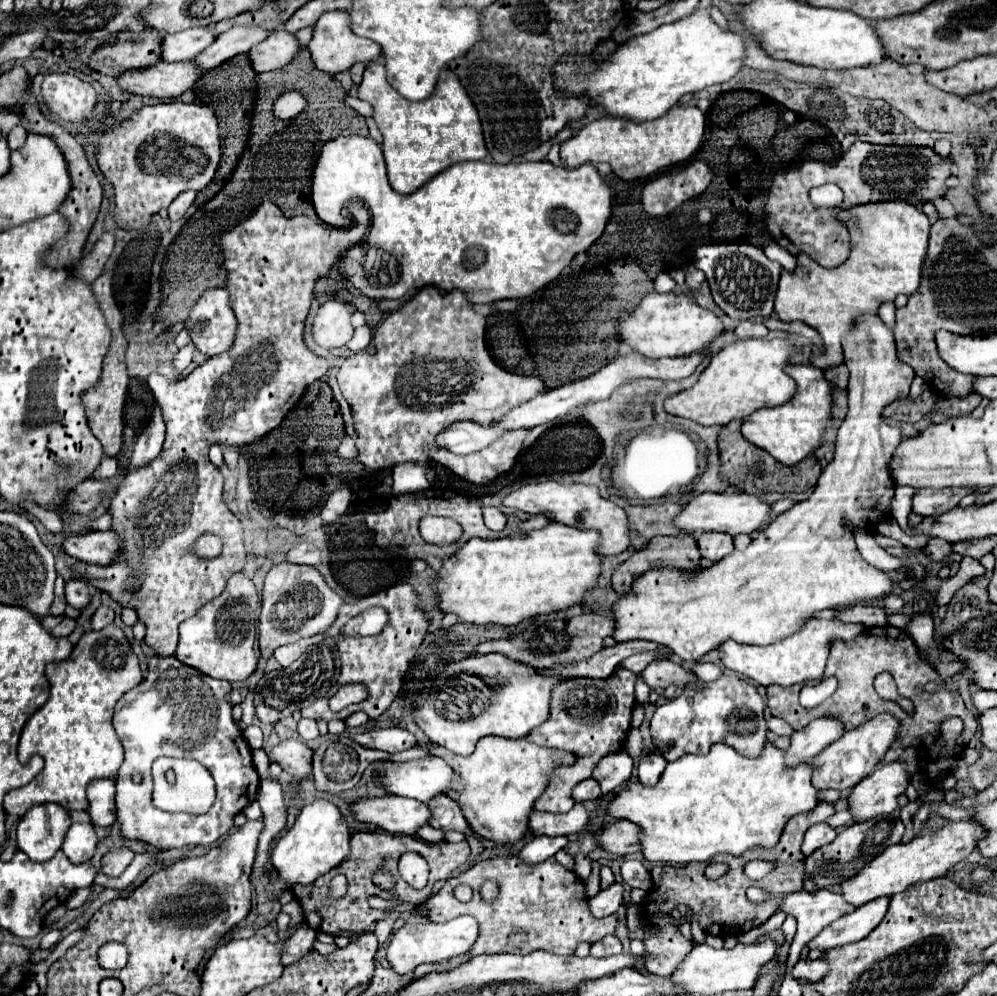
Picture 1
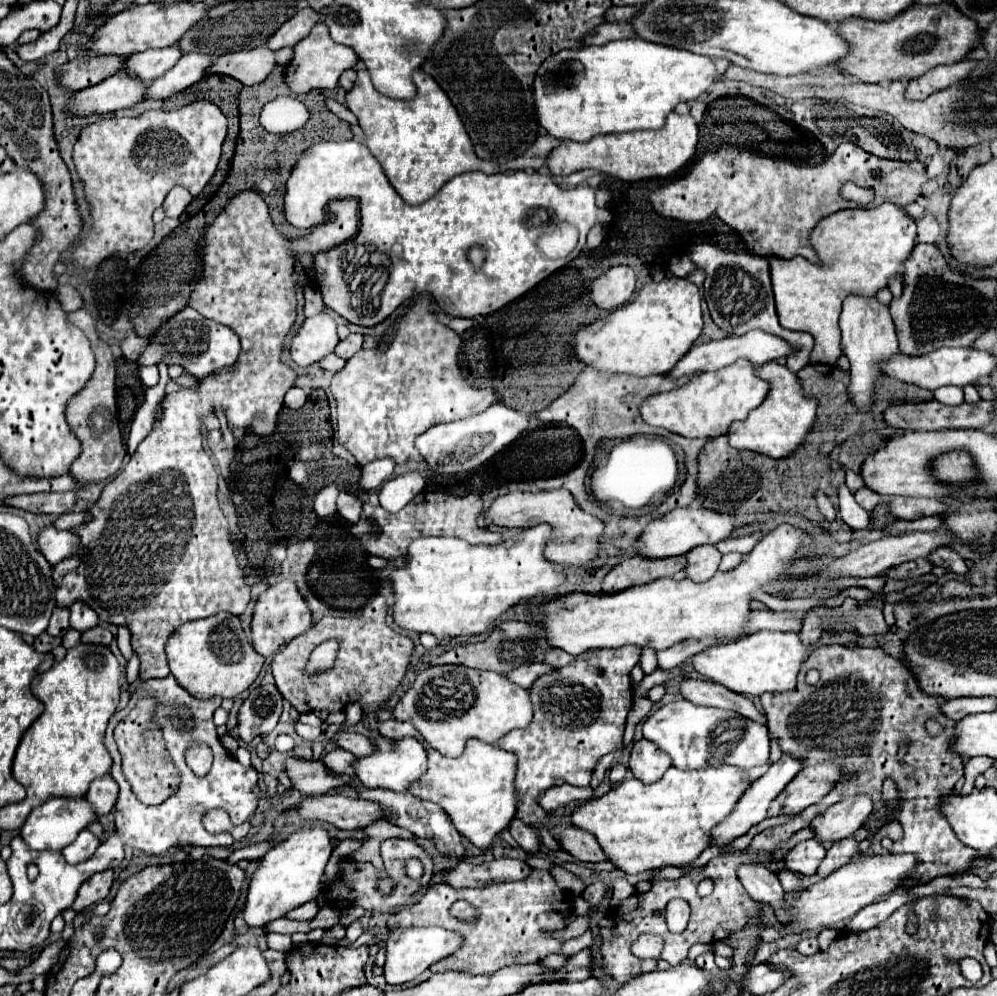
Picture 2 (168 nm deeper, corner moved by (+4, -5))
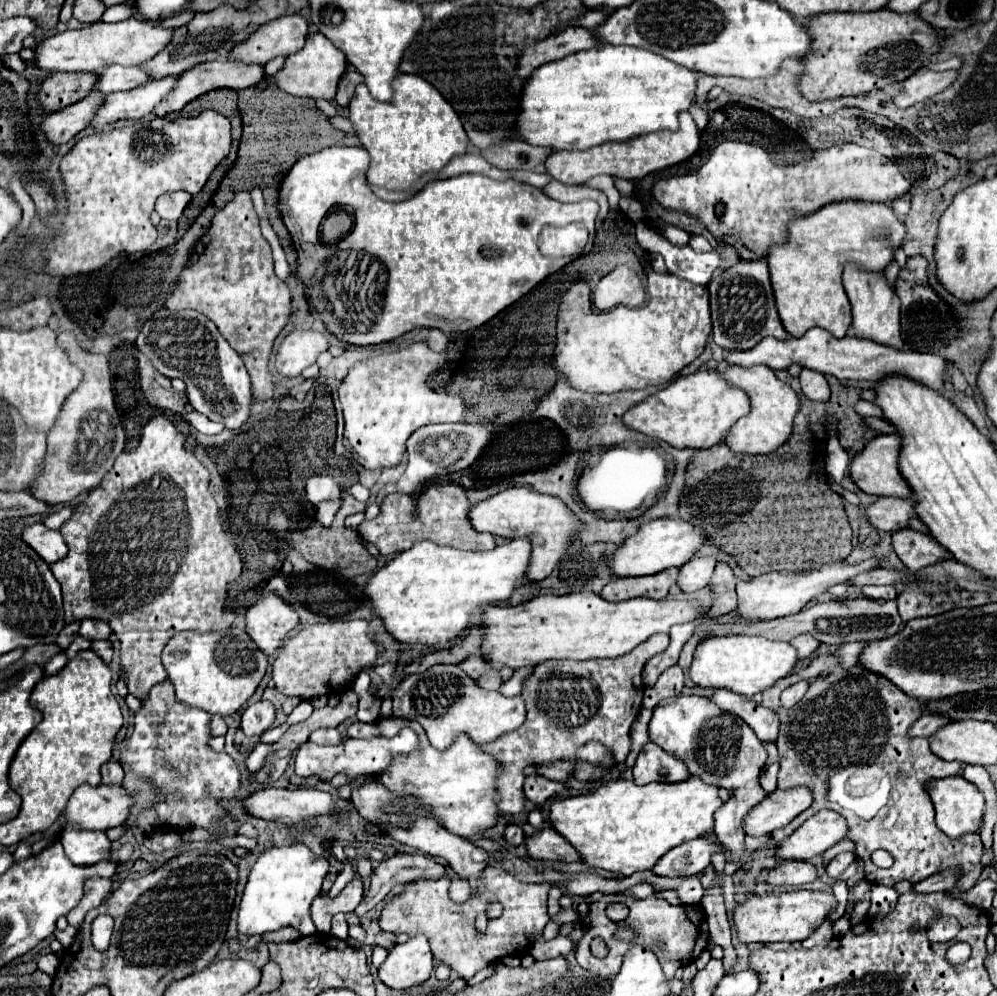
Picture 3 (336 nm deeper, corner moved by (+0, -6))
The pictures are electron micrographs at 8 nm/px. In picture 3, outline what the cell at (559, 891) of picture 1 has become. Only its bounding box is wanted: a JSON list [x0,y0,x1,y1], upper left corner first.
[381,866,549,980]

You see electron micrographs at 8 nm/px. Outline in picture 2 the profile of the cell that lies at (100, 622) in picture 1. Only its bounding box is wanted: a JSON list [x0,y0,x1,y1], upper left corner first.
[81,625,113,645]

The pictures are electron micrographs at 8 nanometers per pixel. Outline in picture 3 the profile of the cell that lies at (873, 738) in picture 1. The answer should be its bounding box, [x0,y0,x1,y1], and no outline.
[743,786,813,836]

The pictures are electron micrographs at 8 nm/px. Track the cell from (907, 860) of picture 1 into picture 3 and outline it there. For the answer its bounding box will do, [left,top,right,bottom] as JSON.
[733,892,837,944]

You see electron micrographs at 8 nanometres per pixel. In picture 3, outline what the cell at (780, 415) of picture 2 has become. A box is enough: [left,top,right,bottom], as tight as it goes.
[721,364,799,454]

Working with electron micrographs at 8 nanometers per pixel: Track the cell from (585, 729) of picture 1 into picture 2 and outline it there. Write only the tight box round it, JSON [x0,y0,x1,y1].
[497,645,641,825]

